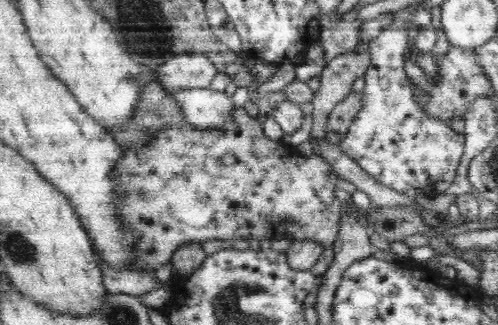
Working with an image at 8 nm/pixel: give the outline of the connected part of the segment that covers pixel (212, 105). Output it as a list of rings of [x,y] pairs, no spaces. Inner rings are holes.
[[[164,87],[164,90],[176,101],[176,105],[180,105],[180,112],[187,122],[199,126],[200,130],[207,130],[208,126],[222,126],[228,122],[230,112],[235,108],[232,97],[210,88],[171,90]]]

